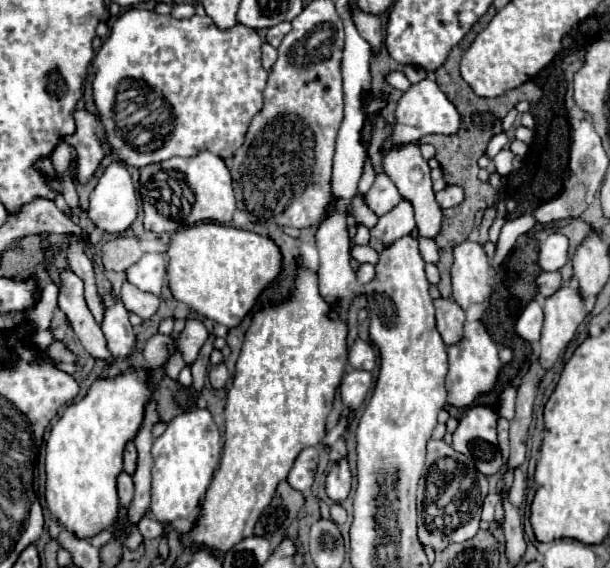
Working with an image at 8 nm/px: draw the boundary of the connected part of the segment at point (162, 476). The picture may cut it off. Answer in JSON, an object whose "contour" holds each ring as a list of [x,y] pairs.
{"contour":[[[191,409],[177,415],[167,431],[153,443],[153,483],[151,483],[151,513],[157,521],[171,523],[177,517],[193,519],[199,503],[213,479],[221,459],[223,441],[219,429],[207,409]]]}

